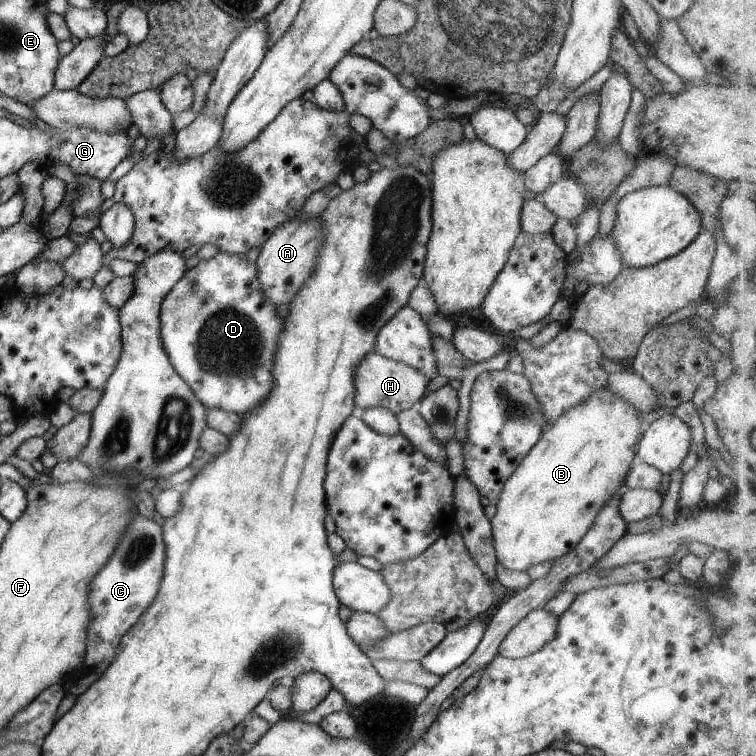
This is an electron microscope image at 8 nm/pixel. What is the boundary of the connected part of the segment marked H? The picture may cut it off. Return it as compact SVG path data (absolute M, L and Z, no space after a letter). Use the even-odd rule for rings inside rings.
M371 350L361 357L354 368L354 411L357 414L365 408L377 407L384 408L396 415L402 410L417 405L417 402L423 397L423 391L428 382L429 379L414 368L378 355Z

